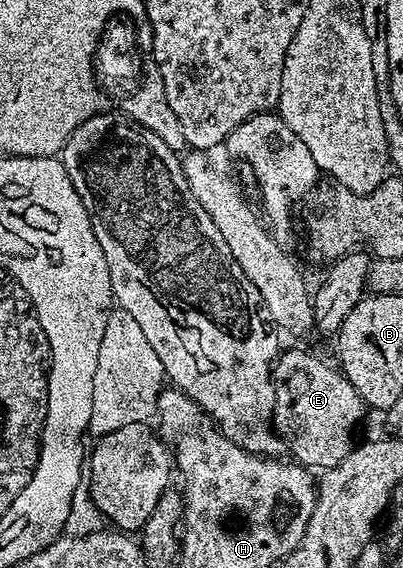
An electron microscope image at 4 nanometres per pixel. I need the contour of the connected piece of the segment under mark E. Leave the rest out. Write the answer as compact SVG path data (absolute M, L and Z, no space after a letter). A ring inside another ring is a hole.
M285 350L272 364L272 384L276 394L274 426L286 451L295 462L309 468L327 469L338 465L354 446L352 434L366 412L366 404L335 366L327 367L312 355Z

